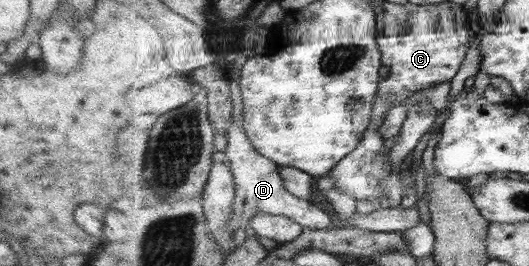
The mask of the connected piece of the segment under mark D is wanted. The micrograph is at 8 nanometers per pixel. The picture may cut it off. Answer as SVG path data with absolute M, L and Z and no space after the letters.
M231 122L227 128L228 146L225 150L226 159L231 163L231 171L235 178L236 200L234 212L230 219L229 229L233 231L250 226L251 220L257 212L265 212L274 216L291 218L303 227L314 230L324 230L334 227L330 216L324 212L324 208L318 204L312 204L308 200L302 200L294 196L285 187L284 179L279 173L273 160L262 156L253 145L243 126L238 122Z

